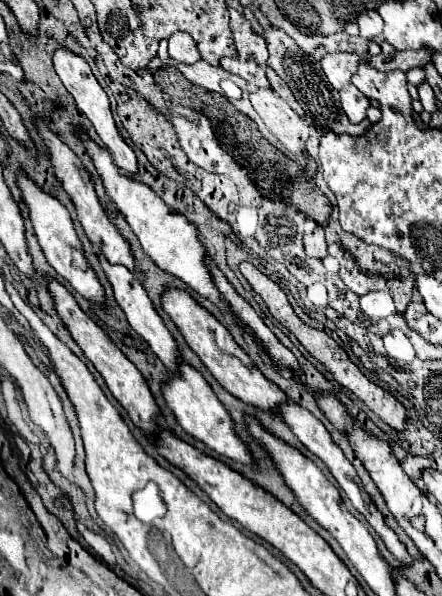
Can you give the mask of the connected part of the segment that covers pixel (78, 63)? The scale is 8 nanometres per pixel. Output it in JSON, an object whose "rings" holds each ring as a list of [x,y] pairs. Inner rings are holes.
{"rings":[[[59,48],[59,50],[55,52],[53,62],[55,62],[55,70],[57,70],[61,82],[65,84],[65,88],[69,90],[69,94],[75,98],[77,108],[91,120],[91,124],[93,124],[93,128],[97,130],[99,138],[103,140],[103,144],[105,144],[105,146],[109,148],[109,152],[113,154],[115,164],[117,164],[119,168],[123,168],[123,170],[135,174],[135,172],[137,172],[137,158],[135,158],[135,152],[123,142],[123,138],[121,138],[121,134],[119,134],[119,130],[117,130],[117,126],[115,126],[115,120],[113,120],[113,116],[111,116],[109,98],[107,98],[105,90],[99,86],[99,82],[95,80],[95,76],[91,74],[89,64],[87,64],[81,56],[77,56],[77,54],[69,52],[69,50],[63,50],[63,48]]]}

